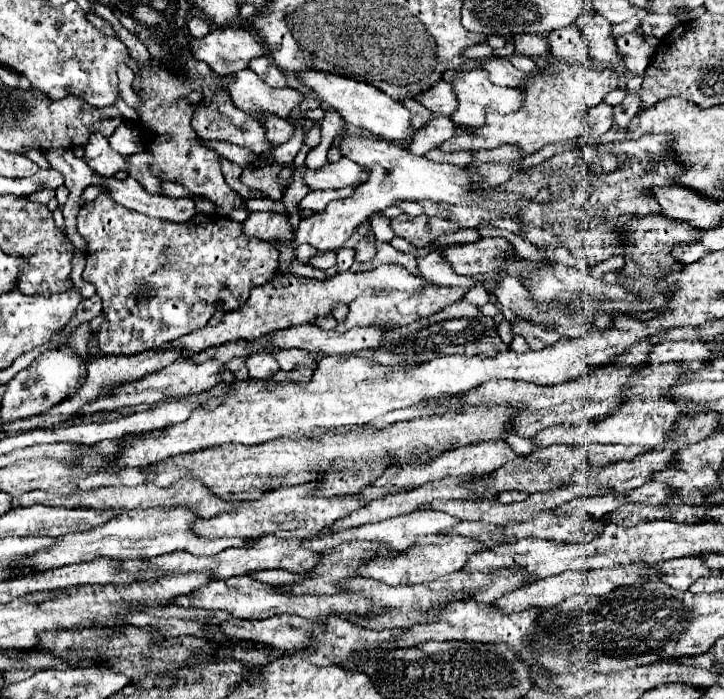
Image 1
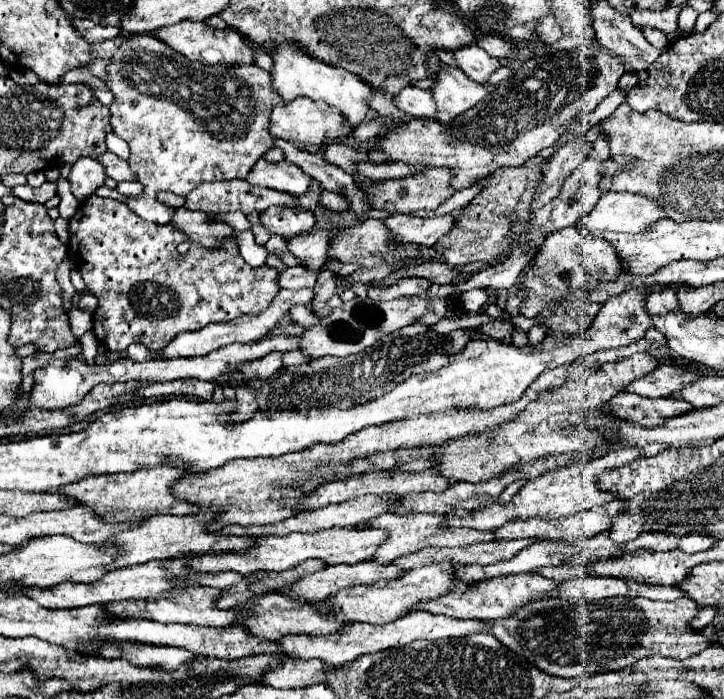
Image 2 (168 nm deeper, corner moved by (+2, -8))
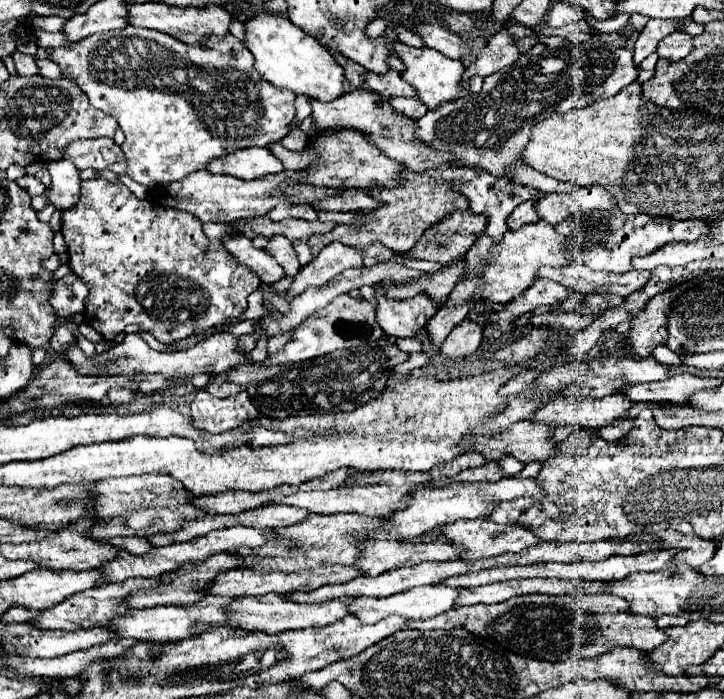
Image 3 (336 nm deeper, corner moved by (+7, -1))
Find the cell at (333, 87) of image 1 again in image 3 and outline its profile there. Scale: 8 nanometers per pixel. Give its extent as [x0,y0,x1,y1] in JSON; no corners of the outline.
[245,12,345,102]

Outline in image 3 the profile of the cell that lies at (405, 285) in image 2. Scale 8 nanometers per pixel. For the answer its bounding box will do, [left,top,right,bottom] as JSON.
[375,284,437,338]

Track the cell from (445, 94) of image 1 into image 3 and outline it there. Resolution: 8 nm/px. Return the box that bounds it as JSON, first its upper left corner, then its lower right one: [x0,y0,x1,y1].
[365,70,417,100]

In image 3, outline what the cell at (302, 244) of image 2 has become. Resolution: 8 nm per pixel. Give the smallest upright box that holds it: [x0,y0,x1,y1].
[265,236,301,278]

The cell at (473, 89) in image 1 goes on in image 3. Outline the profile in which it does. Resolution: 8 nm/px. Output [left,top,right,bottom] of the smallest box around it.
[393,42,465,110]

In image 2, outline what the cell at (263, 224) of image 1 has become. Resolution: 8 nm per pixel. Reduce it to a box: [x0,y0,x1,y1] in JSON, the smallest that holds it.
[260,207,316,237]

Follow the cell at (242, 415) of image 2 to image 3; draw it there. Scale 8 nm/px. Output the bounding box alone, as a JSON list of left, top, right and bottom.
[191,390,259,434]

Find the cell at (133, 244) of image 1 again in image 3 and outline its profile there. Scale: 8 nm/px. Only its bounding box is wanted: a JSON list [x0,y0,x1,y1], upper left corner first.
[61,178,261,344]

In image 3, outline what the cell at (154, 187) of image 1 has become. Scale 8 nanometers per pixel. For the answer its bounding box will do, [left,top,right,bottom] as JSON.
[65,138,127,174]

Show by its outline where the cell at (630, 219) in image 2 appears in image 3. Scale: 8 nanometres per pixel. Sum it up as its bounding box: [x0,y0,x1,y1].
[537,186,615,224]

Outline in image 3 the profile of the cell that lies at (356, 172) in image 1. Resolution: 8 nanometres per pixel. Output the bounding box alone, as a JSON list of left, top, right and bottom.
[207,148,285,180]

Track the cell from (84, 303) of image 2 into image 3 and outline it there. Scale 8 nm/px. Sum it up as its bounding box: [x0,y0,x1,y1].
[51,274,87,318]

